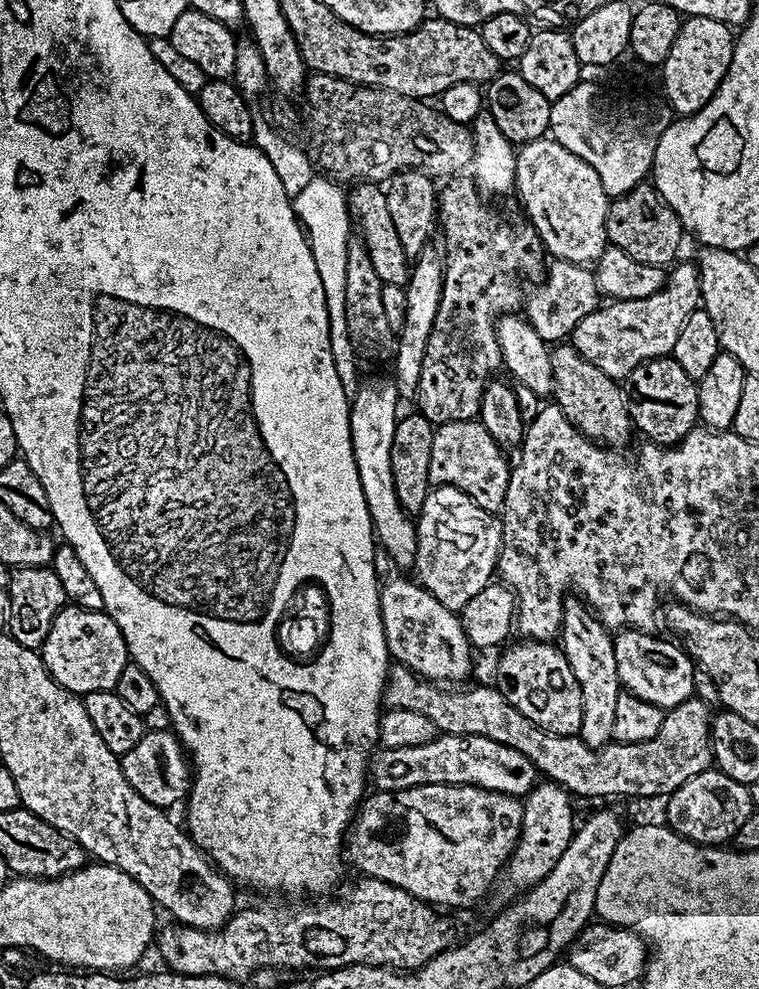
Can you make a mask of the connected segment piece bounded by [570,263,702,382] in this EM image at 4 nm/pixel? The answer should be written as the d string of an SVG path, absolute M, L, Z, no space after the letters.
M695 263L679 264L667 273L658 294L650 294L650 298L612 300L586 314L574 326L570 337L572 347L580 351L586 362L594 362L602 374L617 382L623 381L642 362L669 355L674 342L678 342L682 322L702 304L699 267Z

